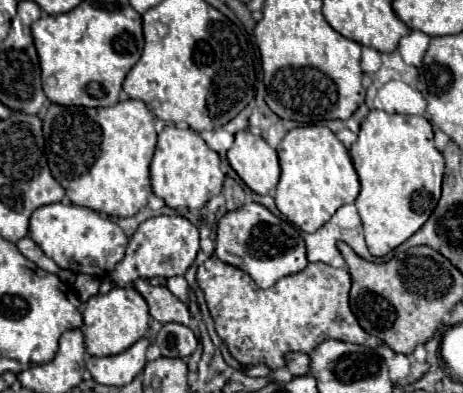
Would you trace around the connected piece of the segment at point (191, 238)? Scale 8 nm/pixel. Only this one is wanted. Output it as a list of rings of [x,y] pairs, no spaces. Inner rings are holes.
[[[156,216],[146,222],[142,222],[136,230],[136,234],[130,238],[126,256],[124,260],[114,268],[110,274],[110,280],[116,286],[130,286],[138,278],[172,278],[172,276],[182,276],[192,262],[196,260],[198,254],[198,228],[188,222],[182,216]],[[172,256],[172,264],[164,264],[164,258]]]

